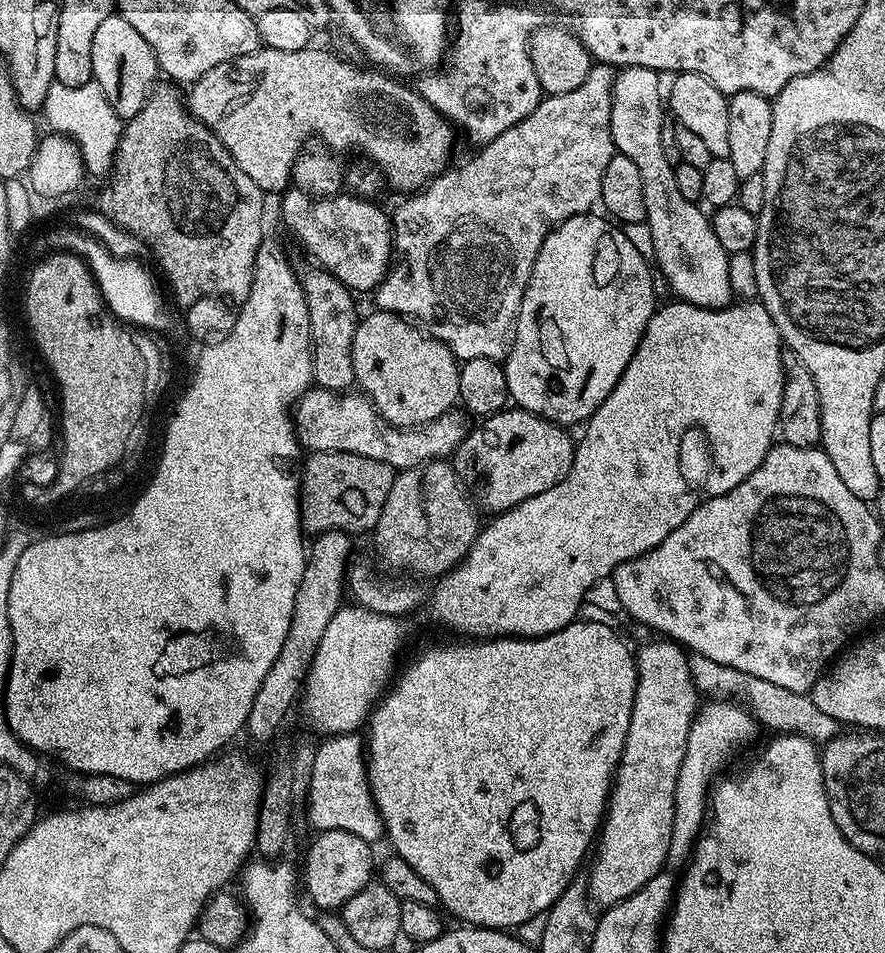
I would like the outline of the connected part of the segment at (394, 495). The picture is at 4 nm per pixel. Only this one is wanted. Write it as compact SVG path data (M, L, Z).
M447 459L430 460L417 468L405 468L397 471L393 478L393 486L382 506L381 517L374 529L376 550L380 560L388 568L396 572L413 572L413 577L434 576L440 578L452 571L463 560L464 555L474 546L482 529L481 513L471 495L462 485L462 477L456 473L455 467Z

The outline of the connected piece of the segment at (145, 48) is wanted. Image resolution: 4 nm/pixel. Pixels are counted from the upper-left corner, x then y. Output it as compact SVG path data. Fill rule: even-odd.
M113 14L98 26L94 34L94 47L90 50L92 63L92 79L101 88L106 101L113 107L114 114L121 121L127 122L142 110L148 96L158 83L158 65L154 50L150 50L150 42L126 22L119 14Z

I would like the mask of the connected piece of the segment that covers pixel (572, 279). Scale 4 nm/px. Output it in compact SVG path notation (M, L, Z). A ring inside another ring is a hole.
M585 214L570 218L558 225L546 238L546 242L542 242L542 250L534 262L532 277L526 286L522 306L516 315L512 347L503 361L511 403L517 408L523 408L526 412L534 413L535 416L541 416L543 420L550 420L553 424L561 426L576 424L579 420L581 422L591 420L598 410L598 406L602 406L602 402L606 402L606 398L615 390L617 382L622 378L626 366L634 358L640 339L644 337L644 332L648 329L649 315L658 307L655 290L648 288L648 268L646 265L640 264L640 252L638 249L632 248L631 238L624 233L627 231L623 227L617 226L611 219L605 218L603 215L600 215L601 217L596 215Z

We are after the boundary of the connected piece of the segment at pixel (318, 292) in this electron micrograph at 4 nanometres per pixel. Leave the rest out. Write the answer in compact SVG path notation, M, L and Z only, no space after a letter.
M311 266L300 276L300 287L304 290L304 297L310 314L310 334L312 335L312 379L315 387L328 388L331 392L344 392L356 384L354 374L354 334L358 323L356 316L357 297L338 278L330 275L325 268Z

